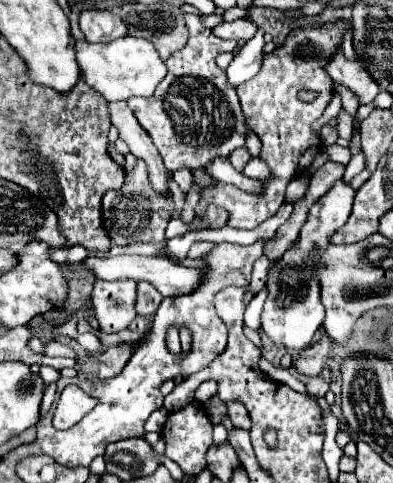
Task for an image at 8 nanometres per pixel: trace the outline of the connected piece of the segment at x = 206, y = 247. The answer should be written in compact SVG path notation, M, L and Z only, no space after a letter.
M196 242L191 246L188 257L200 258L207 255L213 248L213 244L209 242Z

